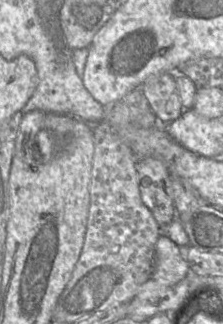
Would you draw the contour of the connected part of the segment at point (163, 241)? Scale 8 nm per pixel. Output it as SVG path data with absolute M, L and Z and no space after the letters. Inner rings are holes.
M161 233L155 246L155 267L151 278L165 285L175 285L185 278L189 265L180 248Z

